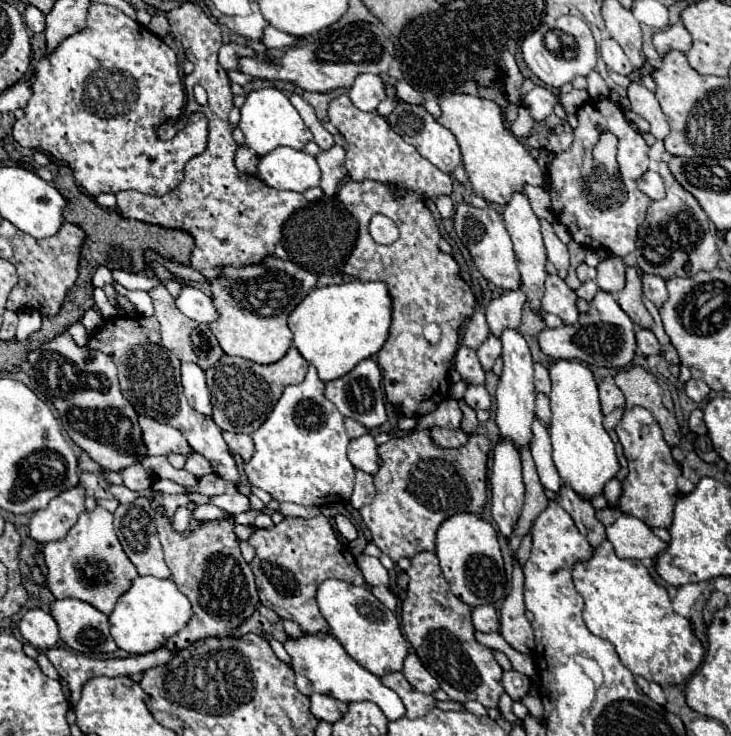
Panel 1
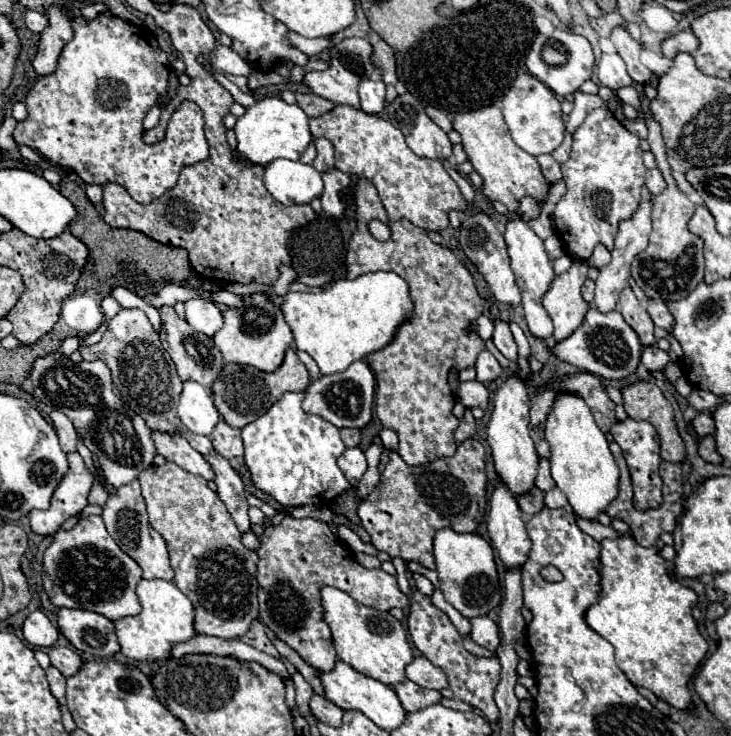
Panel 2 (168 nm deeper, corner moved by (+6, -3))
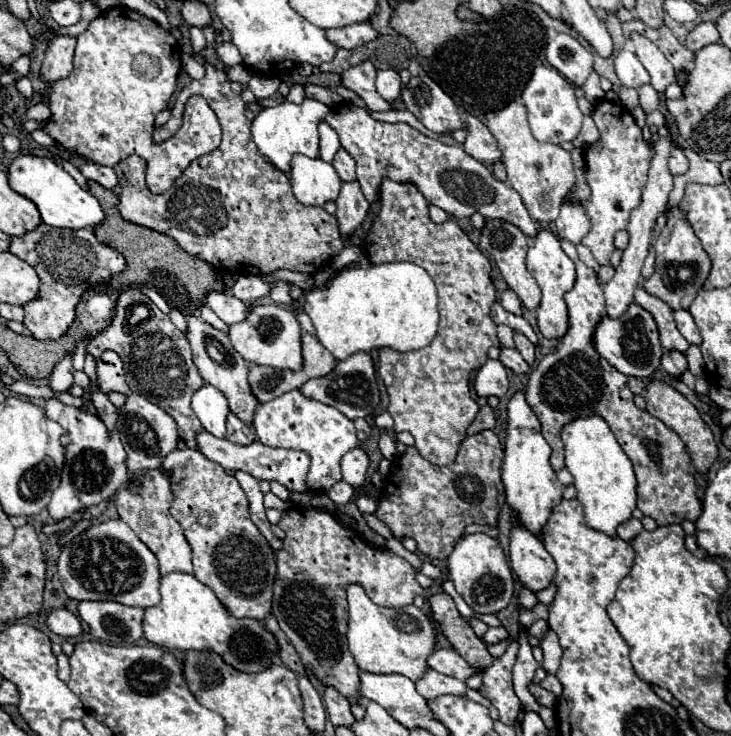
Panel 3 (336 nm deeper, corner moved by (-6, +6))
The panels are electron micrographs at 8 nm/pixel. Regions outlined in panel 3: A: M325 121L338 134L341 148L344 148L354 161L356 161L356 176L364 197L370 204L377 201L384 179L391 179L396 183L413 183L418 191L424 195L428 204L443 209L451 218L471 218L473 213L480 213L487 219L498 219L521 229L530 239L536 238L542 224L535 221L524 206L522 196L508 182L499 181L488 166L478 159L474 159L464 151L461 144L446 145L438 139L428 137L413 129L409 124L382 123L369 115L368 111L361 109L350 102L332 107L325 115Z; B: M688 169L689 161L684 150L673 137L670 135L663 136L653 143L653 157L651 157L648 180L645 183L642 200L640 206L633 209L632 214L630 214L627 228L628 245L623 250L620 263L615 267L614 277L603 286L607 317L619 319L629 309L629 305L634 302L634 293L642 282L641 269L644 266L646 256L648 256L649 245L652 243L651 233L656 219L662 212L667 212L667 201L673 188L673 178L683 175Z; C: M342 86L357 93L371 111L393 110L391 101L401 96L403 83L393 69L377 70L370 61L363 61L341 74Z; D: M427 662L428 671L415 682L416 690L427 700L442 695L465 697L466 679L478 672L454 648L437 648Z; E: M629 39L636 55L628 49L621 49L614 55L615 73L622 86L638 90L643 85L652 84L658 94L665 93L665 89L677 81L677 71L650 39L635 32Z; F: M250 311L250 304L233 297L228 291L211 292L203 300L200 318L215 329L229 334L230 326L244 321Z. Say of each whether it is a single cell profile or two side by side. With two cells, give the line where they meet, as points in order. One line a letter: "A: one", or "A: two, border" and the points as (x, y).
A: one
B: two, border (677, 144), (668, 155), (668, 169), (673, 177)
C: two, border (377, 70), (374, 81), (375, 88), (384, 98), (390, 101)
D: two, border (429, 668), (431, 667), (444, 674), (455, 676), (464, 682)
E: two, border (636, 55), (649, 75), (649, 83)
F: two, border (203, 304), (207, 304), (229, 326)

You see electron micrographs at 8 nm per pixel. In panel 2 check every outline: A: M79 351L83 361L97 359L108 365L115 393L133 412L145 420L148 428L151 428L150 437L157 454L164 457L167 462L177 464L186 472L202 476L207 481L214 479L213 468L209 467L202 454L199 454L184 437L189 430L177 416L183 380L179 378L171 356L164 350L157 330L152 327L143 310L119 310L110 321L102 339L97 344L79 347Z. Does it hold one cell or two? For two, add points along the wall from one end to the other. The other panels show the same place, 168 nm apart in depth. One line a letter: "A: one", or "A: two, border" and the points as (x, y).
A: two, border (151, 430), (159, 429), (169, 433), (180, 433), (183, 436)

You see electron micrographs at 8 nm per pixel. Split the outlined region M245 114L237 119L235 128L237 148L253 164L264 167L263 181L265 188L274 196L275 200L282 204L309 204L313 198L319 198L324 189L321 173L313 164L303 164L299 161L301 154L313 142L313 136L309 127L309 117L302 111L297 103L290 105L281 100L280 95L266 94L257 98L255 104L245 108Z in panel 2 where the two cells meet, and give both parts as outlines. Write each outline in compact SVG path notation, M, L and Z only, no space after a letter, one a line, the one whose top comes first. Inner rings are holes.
M266 94L245 110L245 114L237 119L233 132L238 141L238 150L253 164L267 166L278 158L299 161L301 154L313 142L309 117L297 103L290 105L281 100L280 95Z
M278 158L263 167L265 188L282 204L309 204L324 189L321 173L313 164Z

